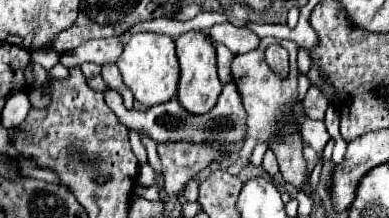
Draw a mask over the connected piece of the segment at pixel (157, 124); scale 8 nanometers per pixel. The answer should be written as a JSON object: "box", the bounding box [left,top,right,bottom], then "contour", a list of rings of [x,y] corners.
{"box":[105,82,247,144],"contour":[[[233,82],[225,84],[219,98],[217,98],[217,104],[213,106],[213,110],[205,112],[205,114],[191,114],[187,112],[177,100],[171,100],[171,102],[165,102],[165,104],[157,104],[157,106],[151,106],[147,112],[141,112],[141,110],[127,110],[125,104],[123,104],[123,98],[119,92],[115,90],[109,90],[105,92],[105,98],[107,98],[107,104],[111,104],[111,110],[117,114],[119,122],[125,124],[127,128],[135,130],[137,134],[145,134],[149,136],[151,140],[155,140],[155,144],[163,144],[163,142],[195,142],[195,144],[209,144],[209,142],[219,142],[219,144],[237,144],[237,142],[243,142],[245,136],[247,136],[247,112],[243,108],[243,100],[239,96],[239,90],[237,86],[233,86]]]}

